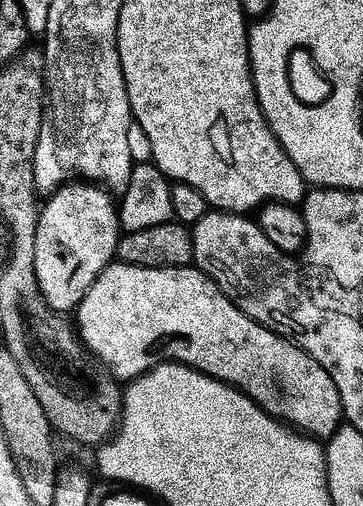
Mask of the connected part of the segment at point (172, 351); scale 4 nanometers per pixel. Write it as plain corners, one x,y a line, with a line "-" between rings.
115,261
104,269
104,273
100,273
96,285
92,285
92,289
88,289
84,301
78,306
76,318
78,318
78,323
76,319
76,331
84,344
85,350
90,353
106,351
107,357
114,359
115,372
113,371
113,374
119,380
133,381
138,376
145,375
151,367
158,366
163,360
171,363
183,363
186,367
194,367
198,371
203,371
206,375
211,375
213,379
219,379
220,382
227,383
228,386
236,388
237,391
243,391
253,403
260,405
260,409
267,411
273,419
279,419
280,422
293,427
295,431
303,435
309,435
312,439
328,441
335,435
338,428
343,426
344,416
342,414
342,402
340,401
340,389
336,389
336,381
332,381
332,377
328,377
324,365
320,365
307,351
297,347
290,339
285,339
284,336
276,334
275,331
270,331
268,328
260,326
256,321
252,321
252,317
245,315
206,274
193,265
144,269
136,265

